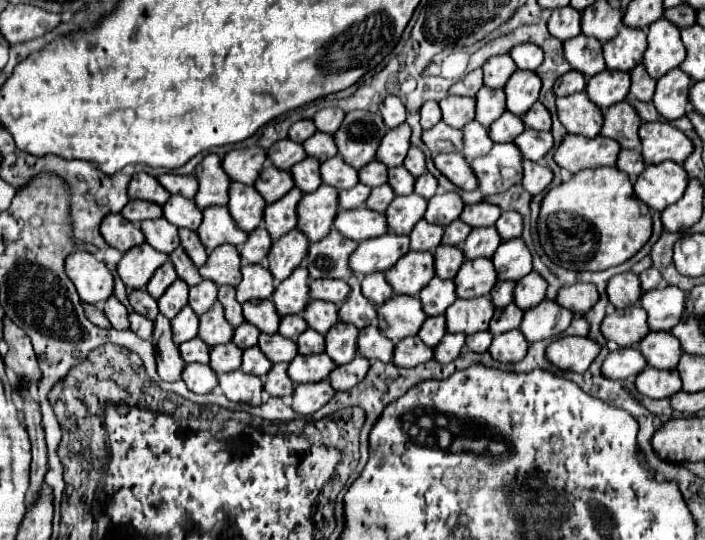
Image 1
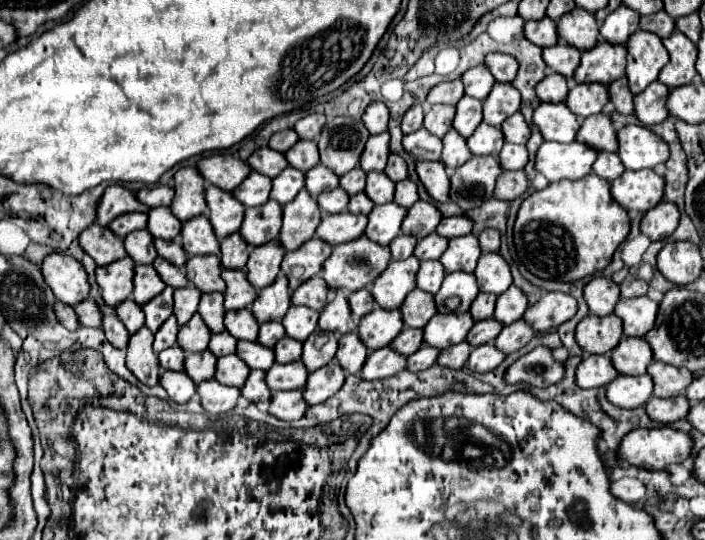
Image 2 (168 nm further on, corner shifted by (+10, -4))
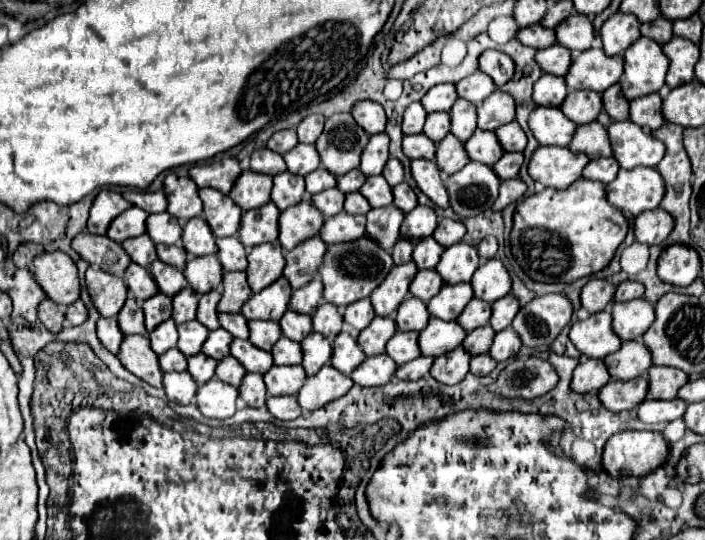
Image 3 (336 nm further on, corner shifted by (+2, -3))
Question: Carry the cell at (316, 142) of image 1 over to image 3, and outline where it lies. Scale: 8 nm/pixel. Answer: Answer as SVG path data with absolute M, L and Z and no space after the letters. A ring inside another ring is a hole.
M297 144L297 148L293 148L293 152L285 154L283 158L287 162L287 170L301 176L307 176L321 164L317 148L313 144Z

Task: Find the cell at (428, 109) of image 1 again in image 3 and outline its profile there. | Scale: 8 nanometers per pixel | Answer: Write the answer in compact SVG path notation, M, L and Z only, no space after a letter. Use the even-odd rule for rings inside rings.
M413 102L403 116L403 134L419 134L423 132L423 124L425 124L427 112L423 108L421 102Z

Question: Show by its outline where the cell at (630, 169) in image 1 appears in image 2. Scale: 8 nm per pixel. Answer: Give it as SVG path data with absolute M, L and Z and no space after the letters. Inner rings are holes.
M599 153L597 161L593 163L593 173L599 175L605 181L613 181L623 173L623 165L617 157L617 153Z

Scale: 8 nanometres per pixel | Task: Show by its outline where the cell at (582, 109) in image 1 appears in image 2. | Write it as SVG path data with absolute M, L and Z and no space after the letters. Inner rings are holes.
M539 103L533 111L533 125L541 131L545 141L557 143L571 143L581 127L565 103Z

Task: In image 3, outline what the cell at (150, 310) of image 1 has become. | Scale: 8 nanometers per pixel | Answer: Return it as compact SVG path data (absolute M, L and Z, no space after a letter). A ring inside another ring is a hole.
M131 294L125 302L125 306L121 308L121 312L117 314L121 332L125 336L129 334L145 334L145 320L143 320L143 308L141 304L135 300L135 296Z

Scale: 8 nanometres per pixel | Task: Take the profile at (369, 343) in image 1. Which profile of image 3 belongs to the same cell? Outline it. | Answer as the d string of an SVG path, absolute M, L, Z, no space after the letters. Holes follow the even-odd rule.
M341 332L335 336L333 358L331 358L333 368L337 368L339 372L345 372L349 376L365 358L367 358L365 352L361 352L361 348L353 336L349 336L347 332Z

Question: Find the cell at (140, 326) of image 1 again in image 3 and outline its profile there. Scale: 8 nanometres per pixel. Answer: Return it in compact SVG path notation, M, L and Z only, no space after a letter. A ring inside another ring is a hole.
M101 318L97 322L97 336L113 354L119 352L123 342L123 332L117 324L117 318Z

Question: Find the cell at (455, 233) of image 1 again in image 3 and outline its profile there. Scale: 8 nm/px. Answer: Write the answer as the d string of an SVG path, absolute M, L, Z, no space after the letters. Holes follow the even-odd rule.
M425 238L421 240L415 250L413 250L413 260L417 262L417 268L419 270L429 270L429 268L435 268L441 260L441 254L443 254L443 246L435 240L435 238Z

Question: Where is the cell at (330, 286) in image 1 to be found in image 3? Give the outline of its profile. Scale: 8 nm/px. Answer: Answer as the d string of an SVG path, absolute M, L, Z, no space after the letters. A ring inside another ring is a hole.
M319 278L311 280L307 286L299 288L291 296L291 310L297 310L301 314L313 314L323 298L323 284Z

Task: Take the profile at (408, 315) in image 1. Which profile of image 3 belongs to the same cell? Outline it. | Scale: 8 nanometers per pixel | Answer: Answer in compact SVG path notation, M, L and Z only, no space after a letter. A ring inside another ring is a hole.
M375 316L373 322L365 330L361 330L357 342L367 356L377 356L377 354L385 352L385 344L389 342L389 338L395 332L397 332L397 324L393 318Z

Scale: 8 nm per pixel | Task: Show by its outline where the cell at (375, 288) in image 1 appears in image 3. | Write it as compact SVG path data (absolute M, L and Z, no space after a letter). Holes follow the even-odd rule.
M357 300L357 304L349 304L345 308L345 322L351 324L357 330L363 330L365 326L369 326L369 322L375 318L375 310L371 306L371 300Z

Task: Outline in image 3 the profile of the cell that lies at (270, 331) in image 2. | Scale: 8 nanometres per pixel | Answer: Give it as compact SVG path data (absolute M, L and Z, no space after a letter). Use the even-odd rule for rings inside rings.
M253 320L249 322L249 340L261 348L271 352L271 348L275 346L275 342L281 338L281 326L279 322L261 322L261 320Z

